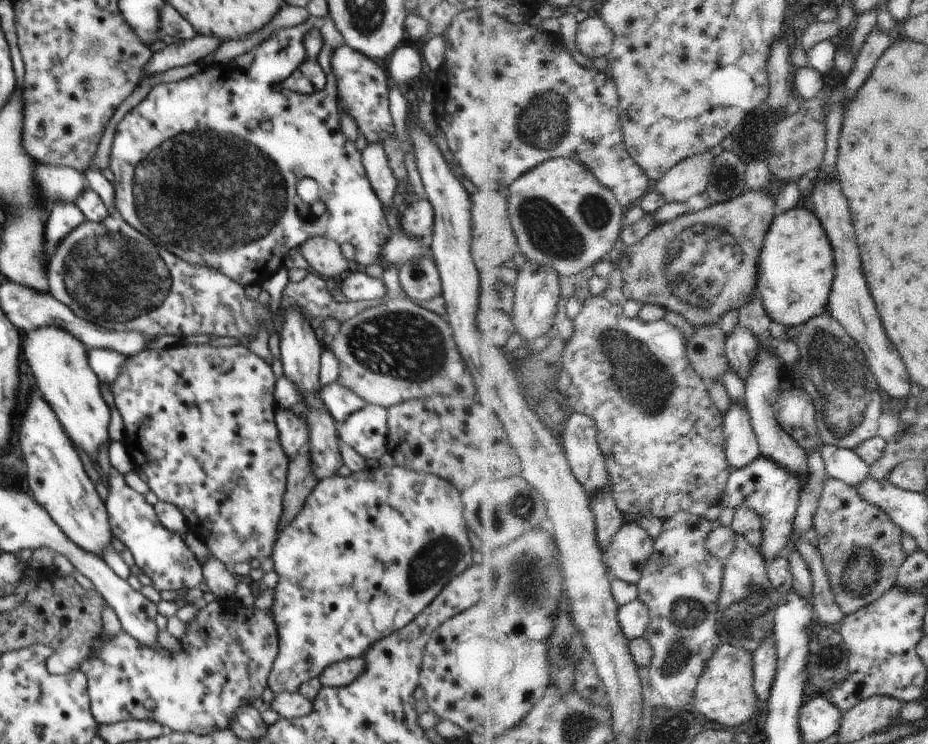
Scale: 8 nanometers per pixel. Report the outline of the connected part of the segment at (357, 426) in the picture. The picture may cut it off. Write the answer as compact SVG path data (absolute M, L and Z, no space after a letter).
M367 404L345 418L338 434L360 456L379 460L387 452L387 410Z

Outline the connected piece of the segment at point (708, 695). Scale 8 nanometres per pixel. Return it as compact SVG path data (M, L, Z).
M722 644L702 675L692 702L695 708L710 720L732 728L742 726L756 716L758 700L761 698L755 688L755 655L731 644Z

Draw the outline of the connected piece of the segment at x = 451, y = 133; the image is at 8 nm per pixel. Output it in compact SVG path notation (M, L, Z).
M470 9L459 12L452 19L443 38L447 48L445 61L436 70L437 74L431 86L434 114L438 128L441 128L446 135L450 152L461 166L463 174L471 180L474 190L506 192L514 182L533 168L538 168L541 164L556 157L568 157L586 165L598 176L602 184L614 189L626 210L638 204L650 192L650 186L652 186L650 175L641 164L638 164L625 143L625 128L621 122L621 93L617 81L608 71L601 72L596 68L590 69L580 66L576 62L574 54L568 49L568 44L564 41L562 33L540 32L534 25L514 23L508 17L496 13L494 10L486 12L486 10Z

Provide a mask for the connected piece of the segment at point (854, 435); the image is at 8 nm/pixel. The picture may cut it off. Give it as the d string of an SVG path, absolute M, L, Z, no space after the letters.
M827 311L821 315L815 316L814 319L808 321L806 324L800 325L798 328L800 328L800 334L794 342L796 342L797 346L800 347L800 350L802 350L802 360L800 360L800 374L804 372L804 378L802 378L802 382L804 382L804 388L811 392L814 402L817 404L817 425L821 430L821 435L823 436L822 440L825 445L836 445L839 447L856 450L867 440L874 438L876 434L878 434L878 430L880 430L880 418L882 418L882 414L885 412L884 396L888 398L885 394L886 392L884 392L883 388L880 386L878 377L876 376L876 373L873 372L872 366L869 363L869 358L864 352L861 352L856 348L856 346L858 346L858 341L848 332L848 329L832 314L832 312Z

